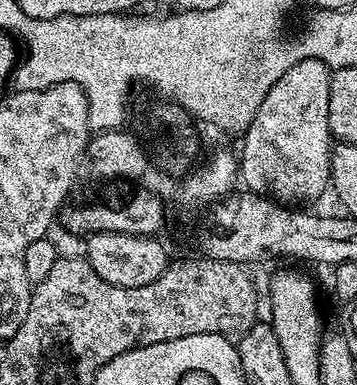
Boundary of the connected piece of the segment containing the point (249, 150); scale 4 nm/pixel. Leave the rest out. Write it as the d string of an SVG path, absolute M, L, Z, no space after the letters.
M304 58L268 90L256 110L255 119L242 135L243 144L239 149L239 178L250 193L293 206L328 191L333 147L327 120L331 78L332 70L321 60Z

